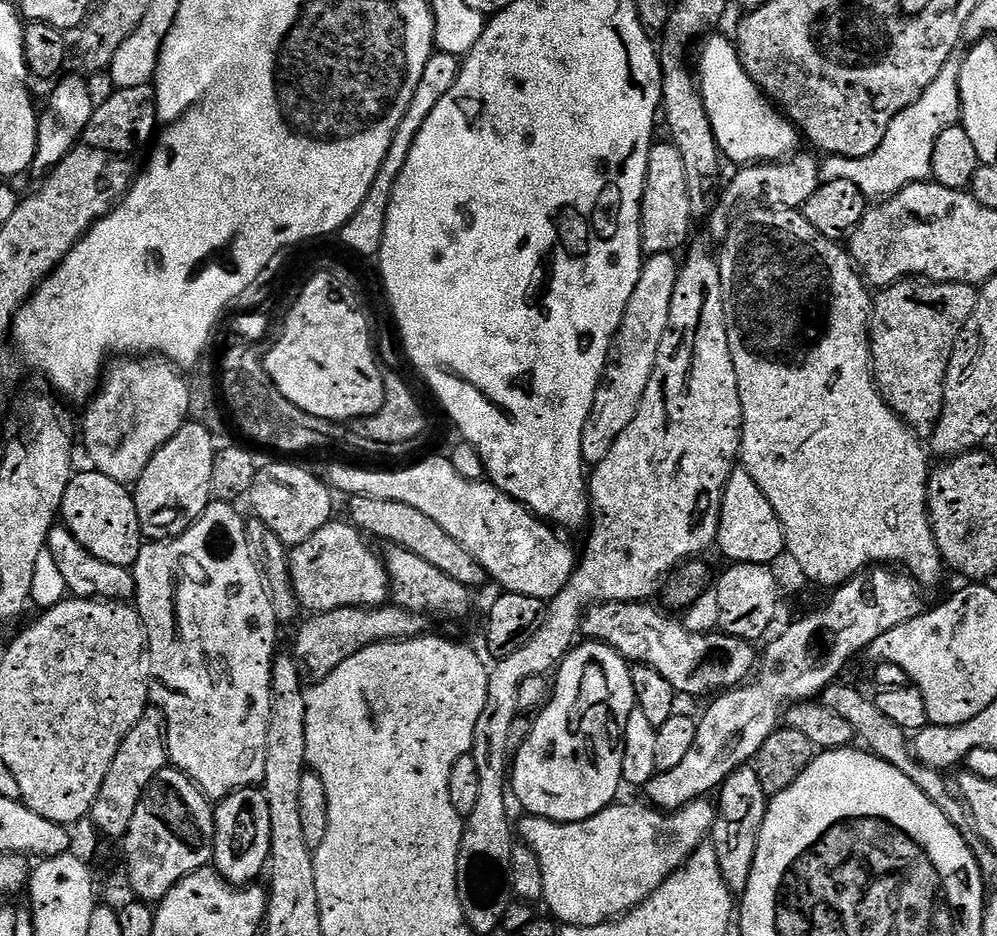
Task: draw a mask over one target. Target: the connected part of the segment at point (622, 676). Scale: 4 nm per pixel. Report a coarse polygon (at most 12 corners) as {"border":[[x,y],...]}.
{"border":[[577,643],[515,749],[510,788],[559,824],[625,783],[632,668]]}

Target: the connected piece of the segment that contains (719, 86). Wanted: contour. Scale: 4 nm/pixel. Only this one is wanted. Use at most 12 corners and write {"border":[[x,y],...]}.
{"border":[[709,35],[700,96],[736,166],[791,157],[801,133]]}

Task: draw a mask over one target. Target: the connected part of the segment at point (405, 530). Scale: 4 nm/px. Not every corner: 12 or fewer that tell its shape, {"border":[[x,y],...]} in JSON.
{"border":[[386,498],[347,501],[365,537],[418,554],[477,590],[482,562],[434,518]]}

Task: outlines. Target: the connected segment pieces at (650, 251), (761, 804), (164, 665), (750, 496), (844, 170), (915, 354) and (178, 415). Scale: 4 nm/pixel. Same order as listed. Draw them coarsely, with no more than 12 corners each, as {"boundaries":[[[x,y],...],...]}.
{"boundaries":[[[653,143],[640,207],[648,256],[679,253],[694,217],[682,154]],[[755,767],[718,789],[710,843],[742,894],[770,797]],[[232,502],[130,569],[168,759],[263,785],[278,621]],[[733,468],[715,547],[732,564],[775,565],[784,527]],[[950,62],[861,160],[829,155],[820,179],[887,198],[931,177],[938,134],[960,119]],[[977,289],[875,293],[876,387],[921,438],[940,421]],[[120,358],[82,420],[91,467],[135,485],[190,420],[185,373]]]}

